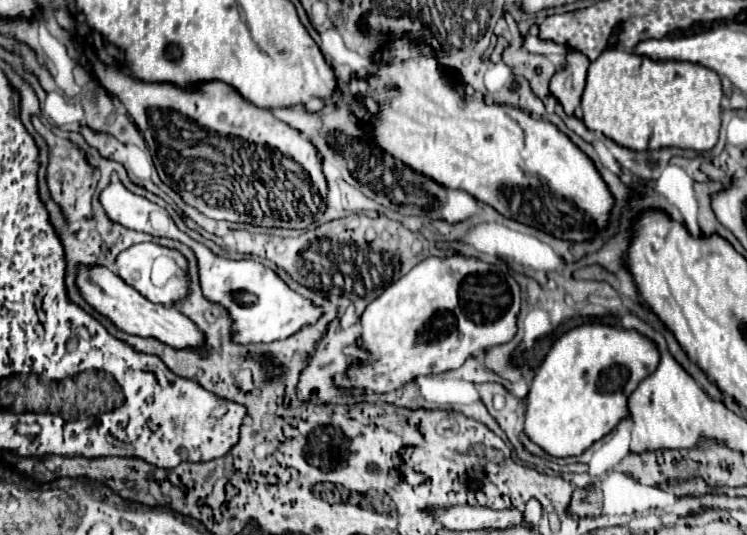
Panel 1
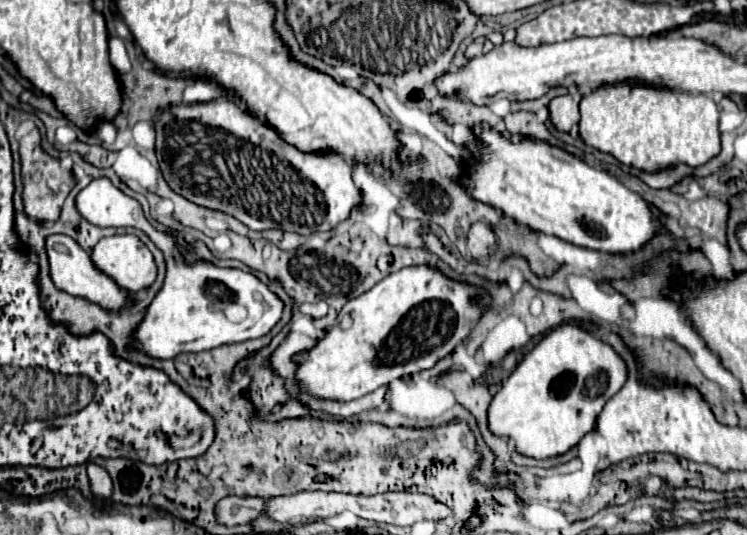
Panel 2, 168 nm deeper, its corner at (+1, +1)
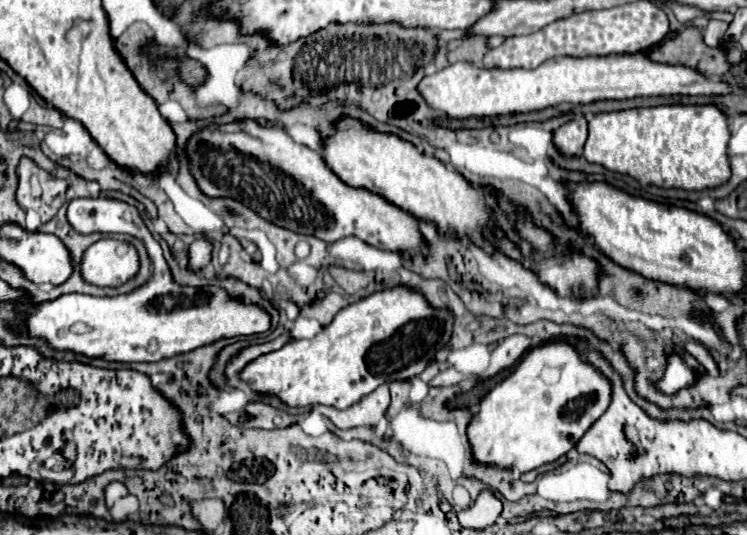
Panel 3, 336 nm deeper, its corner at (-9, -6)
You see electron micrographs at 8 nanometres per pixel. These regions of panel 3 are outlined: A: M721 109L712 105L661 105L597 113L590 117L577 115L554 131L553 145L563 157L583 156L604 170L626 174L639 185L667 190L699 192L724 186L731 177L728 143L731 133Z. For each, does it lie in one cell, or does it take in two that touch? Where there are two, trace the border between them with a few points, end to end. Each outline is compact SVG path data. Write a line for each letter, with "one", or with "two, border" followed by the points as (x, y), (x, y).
A: two, border (588, 117), (586, 122), (587, 136), (582, 147), (582, 155)

